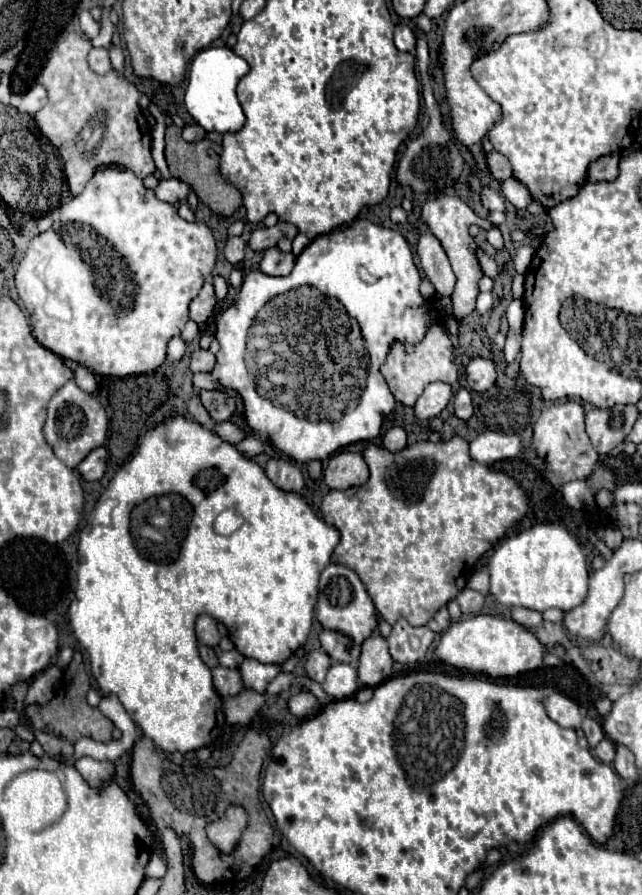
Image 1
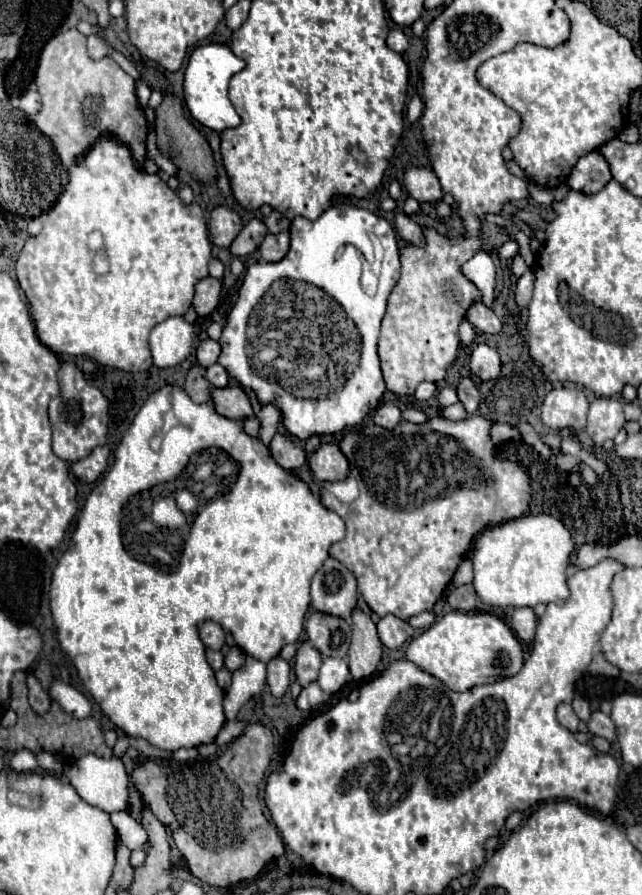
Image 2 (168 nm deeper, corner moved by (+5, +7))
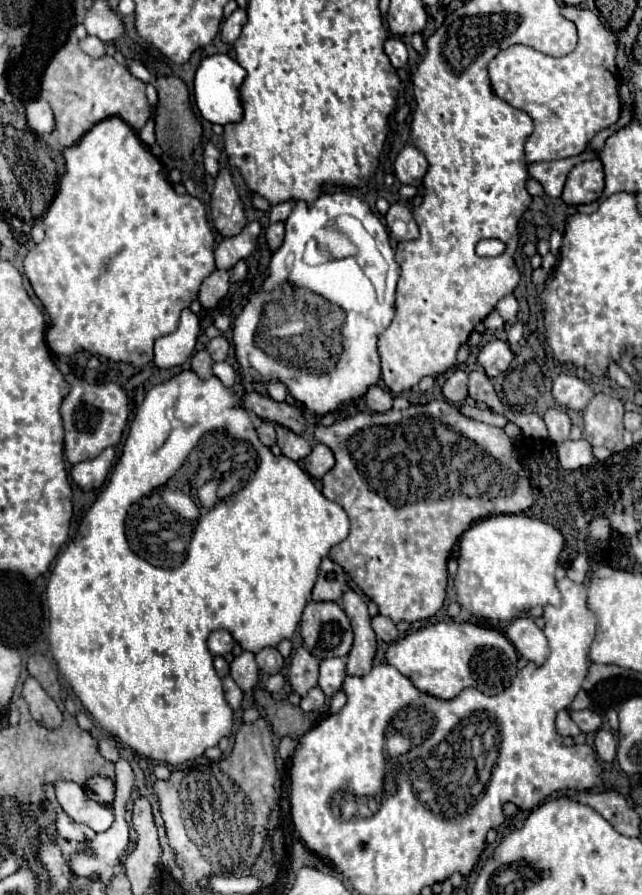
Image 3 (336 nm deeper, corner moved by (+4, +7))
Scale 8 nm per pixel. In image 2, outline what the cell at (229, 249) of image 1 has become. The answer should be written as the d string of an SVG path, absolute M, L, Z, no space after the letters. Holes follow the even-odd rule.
M216 206L210 212L210 238L216 246L220 248L228 248L232 244L232 240L240 234L242 230L242 218L238 212L234 212L228 206Z

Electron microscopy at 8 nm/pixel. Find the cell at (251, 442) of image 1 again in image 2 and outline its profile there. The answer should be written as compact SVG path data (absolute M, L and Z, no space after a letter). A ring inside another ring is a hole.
M264 404L258 412L258 420L262 424L260 428L260 440L268 446L272 436L276 434L278 430L278 422L280 422L280 410L276 404Z

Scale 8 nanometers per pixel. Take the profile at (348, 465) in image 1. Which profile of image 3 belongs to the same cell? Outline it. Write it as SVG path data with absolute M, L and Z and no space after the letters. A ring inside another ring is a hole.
M317 444L313 446L313 452L303 460L303 466L309 472L309 476L321 480L335 466L333 452L325 444Z

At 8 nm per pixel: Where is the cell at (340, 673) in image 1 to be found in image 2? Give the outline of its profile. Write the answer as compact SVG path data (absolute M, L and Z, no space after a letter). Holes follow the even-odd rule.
M326 658L322 662L320 668L320 676L318 676L318 684L324 692L338 692L346 682L348 682L348 664L346 658Z

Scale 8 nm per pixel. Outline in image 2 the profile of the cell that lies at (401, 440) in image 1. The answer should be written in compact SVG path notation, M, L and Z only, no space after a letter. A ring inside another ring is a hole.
M380 404L374 412L374 424L382 426L382 428L394 428L394 424L400 422L400 410L394 404Z

